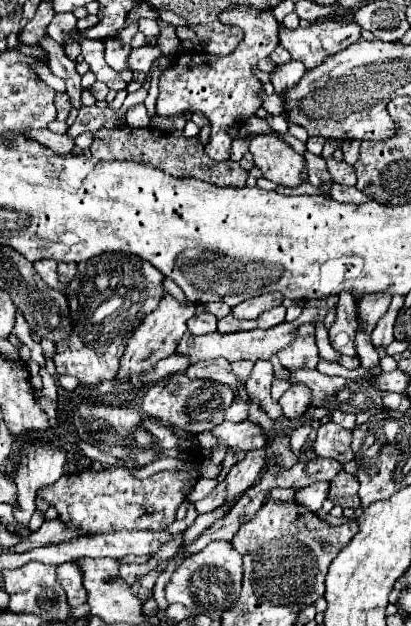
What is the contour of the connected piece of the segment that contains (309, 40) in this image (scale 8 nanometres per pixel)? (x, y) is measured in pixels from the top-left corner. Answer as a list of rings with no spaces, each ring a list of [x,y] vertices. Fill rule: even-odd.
[[[321,20],[313,22],[309,28],[297,30],[289,30],[279,22],[279,44],[291,54],[291,58],[301,60],[307,70],[313,70],[329,56],[355,44],[359,32],[361,28],[353,22]]]

